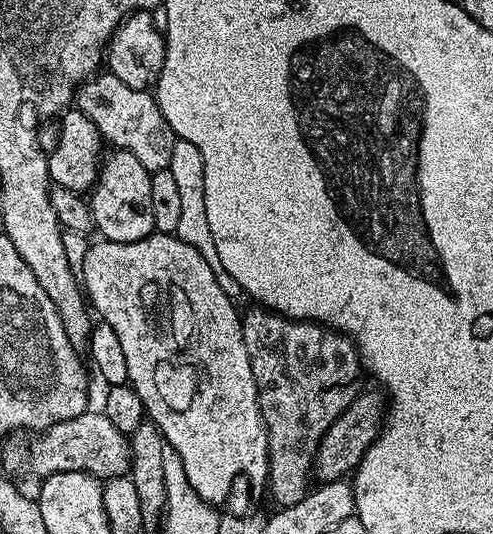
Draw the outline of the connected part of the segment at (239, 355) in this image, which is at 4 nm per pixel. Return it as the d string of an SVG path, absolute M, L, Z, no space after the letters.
M156 232L136 242L98 241L92 241L88 245L81 269L81 286L85 291L85 298L90 309L96 315L99 313L98 317L107 322L109 328L113 328L113 332L117 332L121 349L125 352L125 364L129 367L128 383L137 392L137 396L141 396L146 417L157 424L157 428L163 434L164 443L181 456L181 464L193 489L203 497L204 502L223 504L230 496L231 482L239 475L255 484L266 483L267 430L263 427L263 417L259 411L259 393L253 380L253 368L249 364L249 352L245 352L243 319L240 311L235 311L236 303L223 291L221 284L217 284L217 276L213 276L213 268L209 268L205 256L201 256L197 248L185 244L185 240L175 237L174 234Z

